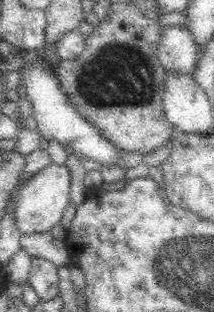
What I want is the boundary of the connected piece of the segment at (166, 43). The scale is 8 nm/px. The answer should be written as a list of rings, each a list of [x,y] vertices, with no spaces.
[[[187,25],[167,26],[158,48],[166,77],[189,74],[197,61],[198,47]]]

